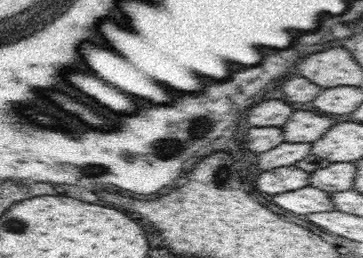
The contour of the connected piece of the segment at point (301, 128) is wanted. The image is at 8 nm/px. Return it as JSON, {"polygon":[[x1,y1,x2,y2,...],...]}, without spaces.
{"polygon":[[294,112,284,128,284,142,316,142,324,132,332,126,332,120,328,116,320,116,316,112]]}

